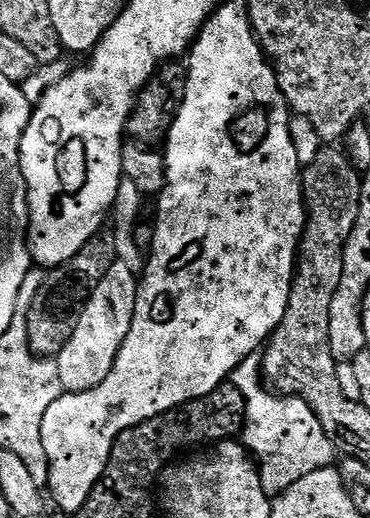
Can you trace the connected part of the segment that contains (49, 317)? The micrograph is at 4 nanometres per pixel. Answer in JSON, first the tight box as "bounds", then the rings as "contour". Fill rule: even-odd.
{"bounds":[24,228,118,358],"contour":[[[103,228],[93,234],[64,264],[49,271],[46,283],[36,292],[36,300],[25,307],[24,313],[28,320],[28,340],[32,353],[44,358],[54,358],[68,344],[72,332],[76,332],[76,324],[90,298],[90,292],[95,282],[108,276],[108,268],[118,261],[116,252],[116,236],[113,229]]]}

